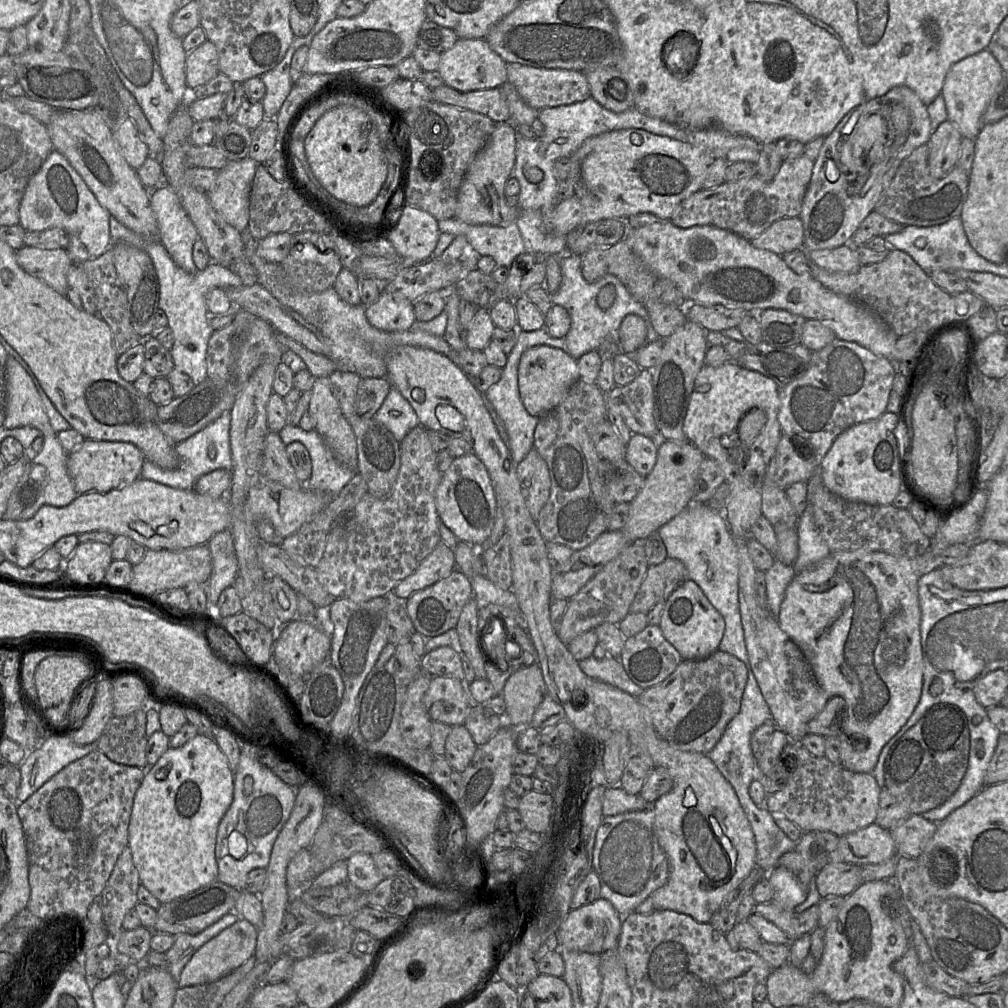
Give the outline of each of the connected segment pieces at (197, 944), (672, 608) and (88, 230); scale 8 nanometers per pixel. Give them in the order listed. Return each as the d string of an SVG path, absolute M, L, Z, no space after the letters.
M230 912L220 918L217 922L207 927L199 934L178 934L172 947L166 952L168 960L167 970L178 982L184 967L193 955L205 943L216 937L221 931L237 922L241 917L236 912Z
M688 578L666 600L660 628L682 660L693 660L705 658L718 650L725 631L725 621L701 588Z
M56 150L29 180L19 207L19 224L27 232L60 228L68 234L66 250L73 264L94 260L110 248L110 216L78 172Z

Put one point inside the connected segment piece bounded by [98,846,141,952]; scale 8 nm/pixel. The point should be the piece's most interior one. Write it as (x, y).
(119, 896)

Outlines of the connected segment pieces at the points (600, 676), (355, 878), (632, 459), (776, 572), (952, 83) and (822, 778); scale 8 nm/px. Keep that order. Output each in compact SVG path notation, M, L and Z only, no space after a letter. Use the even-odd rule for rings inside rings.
M592 655L578 661L578 664L587 676L612 685L636 698L644 691L629 678L620 660L610 655L603 659L597 659Z
M354 853L347 859L347 879L357 888L369 892L383 879L372 856L366 853Z
M633 433L626 445L625 460L646 477L656 464L657 450L658 444L652 438Z
M775 561L773 566L765 571L766 595L770 612L778 617L785 592L793 578L796 576L793 565L785 565Z
M984 49L954 63L945 76L941 94L944 97L948 119L953 122L961 135L976 139L982 128L982 116L1003 76L1003 70L991 54Z
M797 744L797 767L785 787L766 797L764 807L775 816L784 816L803 832L829 831L837 836L852 833L875 823L881 788L871 773L855 773L832 763L826 756L816 757Z

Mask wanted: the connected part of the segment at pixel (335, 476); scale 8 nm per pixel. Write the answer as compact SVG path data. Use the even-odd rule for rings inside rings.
M288 422L279 432L284 445L299 442L311 458L311 476L305 487L329 497L336 496L354 477L357 470L343 465L326 445L318 432L304 431Z

